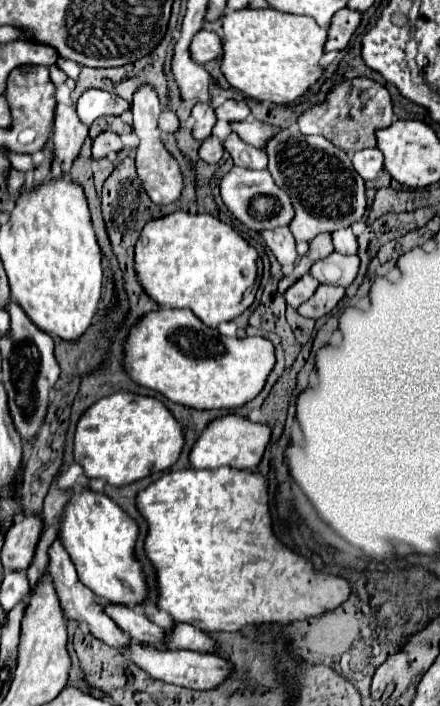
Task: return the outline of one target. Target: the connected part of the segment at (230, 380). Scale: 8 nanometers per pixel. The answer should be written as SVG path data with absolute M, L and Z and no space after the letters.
M160 308L144 314L128 332L122 368L138 386L160 392L170 402L212 410L238 408L264 386L274 366L274 348L264 338L226 338L204 326L190 310Z

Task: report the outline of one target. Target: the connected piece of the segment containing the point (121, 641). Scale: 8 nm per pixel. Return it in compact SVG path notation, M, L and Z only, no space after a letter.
M56 540L50 548L50 560L52 560L52 568L50 568L50 578L52 578L52 584L56 588L56 594L58 594L58 600L60 600L60 606L62 606L62 612L66 618L78 622L78 624L86 624L88 630L102 642L106 642L108 646L114 646L114 648L122 648L122 646L128 646L130 644L130 638L102 612L102 606L98 604L98 600L94 598L94 592L90 588L86 588L78 576L76 576L76 570L74 570L74 564L72 560L68 560L68 554L64 552L60 540Z

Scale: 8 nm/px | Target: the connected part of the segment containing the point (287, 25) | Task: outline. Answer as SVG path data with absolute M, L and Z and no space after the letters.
M244 8L244 10L228 10L222 16L222 64L220 70L232 88L244 92L254 100L272 100L276 104L290 104L298 96L302 96L320 76L320 58L326 40L326 28L320 28L308 16L284 14L274 8Z

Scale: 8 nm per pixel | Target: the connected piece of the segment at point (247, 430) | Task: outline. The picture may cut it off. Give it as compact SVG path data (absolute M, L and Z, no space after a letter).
M226 414L220 418L214 418L204 432L196 438L192 450L190 450L190 464L192 468L218 468L218 466L230 466L230 468L254 468L260 464L266 444L270 440L270 428L266 424L250 422L248 418L242 418L238 414Z

